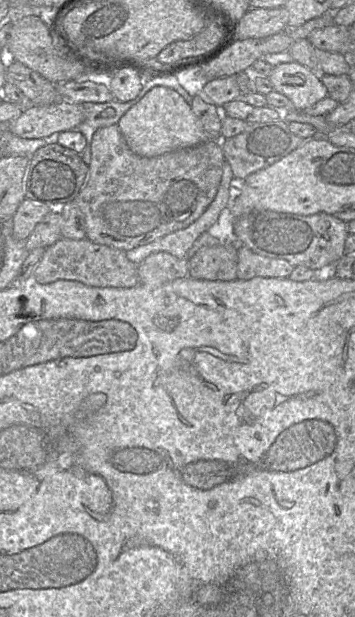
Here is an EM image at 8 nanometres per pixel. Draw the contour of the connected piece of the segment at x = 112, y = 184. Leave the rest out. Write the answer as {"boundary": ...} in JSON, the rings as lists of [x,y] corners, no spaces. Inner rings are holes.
{"boundary":[[[117,124],[98,128],[91,141],[91,161],[86,183],[72,201],[84,216],[86,238],[96,244],[128,251],[188,227],[206,211],[215,198],[224,162],[220,140],[206,140],[190,148],[156,157],[143,157],[129,148]]]}

